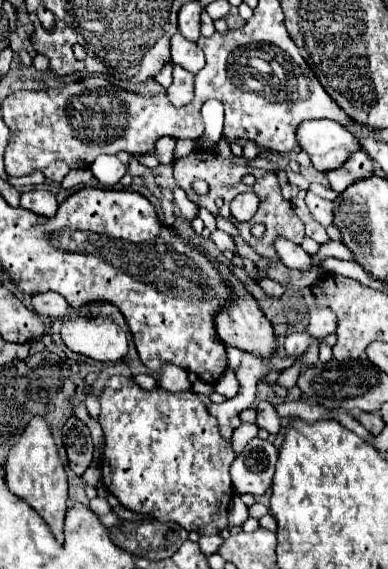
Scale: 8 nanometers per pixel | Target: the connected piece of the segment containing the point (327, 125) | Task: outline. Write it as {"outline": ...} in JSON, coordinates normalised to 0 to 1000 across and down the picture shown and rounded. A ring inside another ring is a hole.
{"outline":[[[791,211],[765,225],[765,253],[827,302],[874,295],[905,267],[925,264],[920,243],[858,211]]]}

